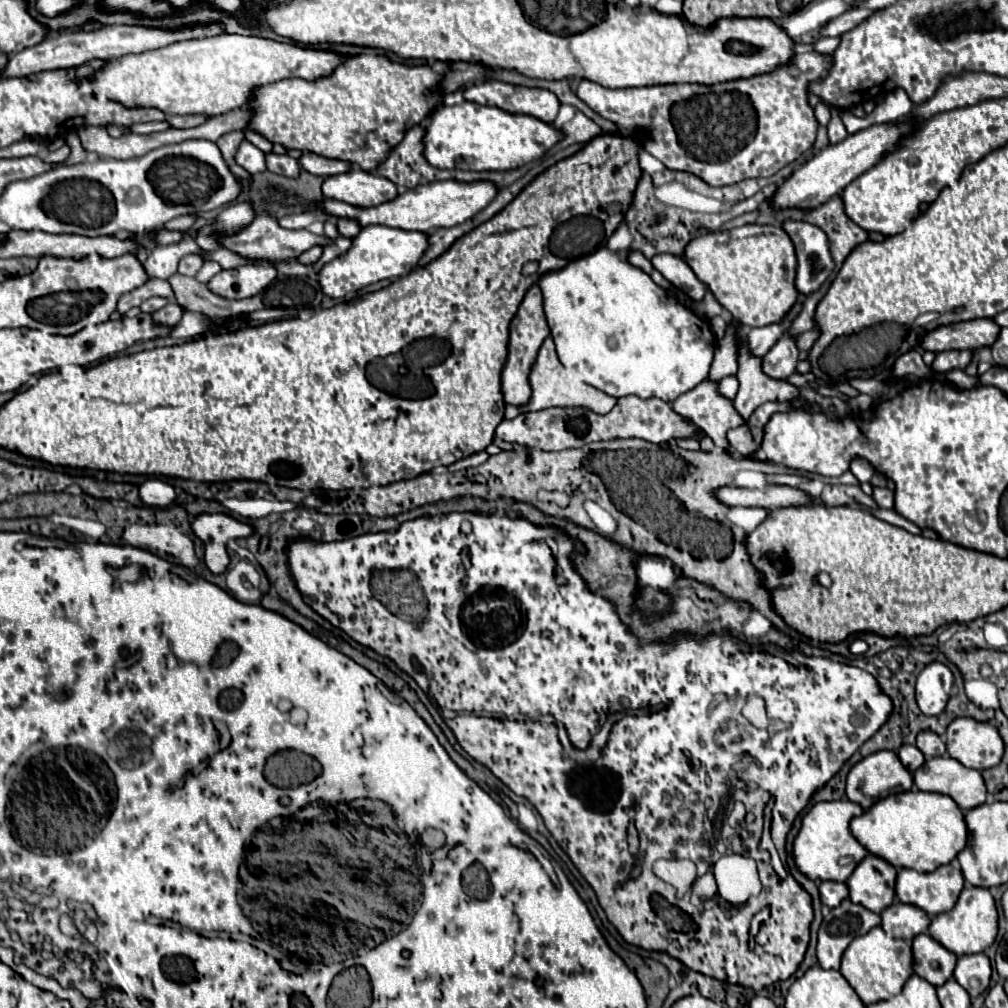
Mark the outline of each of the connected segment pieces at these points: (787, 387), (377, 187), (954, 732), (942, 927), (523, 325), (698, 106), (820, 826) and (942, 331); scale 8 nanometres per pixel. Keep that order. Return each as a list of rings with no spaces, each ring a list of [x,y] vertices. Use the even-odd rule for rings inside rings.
[[[736,328],[736,340],[738,340],[738,380],[740,390],[734,398],[734,408],[738,414],[748,420],[750,414],[764,402],[782,402],[782,400],[794,400],[798,398],[798,392],[802,392],[798,386],[790,384],[788,380],[774,380],[772,376],[766,376],[762,372],[762,358],[754,356],[748,348],[746,340],[746,328]]]
[[[354,166],[350,172],[338,176],[328,176],[322,182],[322,194],[326,198],[336,198],[352,206],[378,206],[396,196],[396,184],[378,176],[374,172],[364,172]]]
[[[970,718],[952,720],[946,730],[948,754],[966,768],[986,770],[1002,760],[1004,744],[994,722]]]
[[[976,886],[964,888],[956,906],[950,912],[934,916],[930,922],[930,936],[956,956],[984,952],[996,940],[996,934],[998,934],[998,910],[988,888]]]
[[[534,284],[526,292],[524,300],[520,302],[520,308],[518,308],[516,316],[510,322],[508,358],[506,358],[506,364],[502,368],[502,394],[504,394],[506,404],[520,406],[520,404],[528,402],[528,398],[530,398],[528,372],[530,372],[530,366],[532,366],[532,362],[536,358],[536,352],[542,346],[546,336],[550,336],[550,328],[546,324],[546,316],[544,316],[544,310],[542,310],[542,292],[540,292],[538,284]]]
[[[804,52],[804,54],[796,54],[786,66],[778,68],[776,72],[770,74],[760,74],[760,76],[752,76],[748,80],[734,80],[734,82],[726,82],[726,84],[714,84],[714,86],[702,86],[702,84],[658,84],[658,86],[644,86],[644,88],[618,88],[618,90],[610,90],[604,88],[592,80],[578,80],[576,84],[576,96],[586,102],[594,112],[598,112],[602,118],[612,120],[620,130],[626,132],[638,132],[638,130],[646,130],[648,138],[644,140],[644,150],[650,152],[652,156],[656,156],[660,162],[664,162],[666,168],[670,170],[684,170],[690,174],[700,176],[704,182],[708,182],[710,186],[728,186],[728,184],[736,184],[740,180],[746,178],[766,178],[776,174],[780,168],[784,168],[786,164],[794,162],[800,154],[804,154],[806,150],[812,148],[814,140],[816,140],[816,130],[818,130],[818,120],[814,116],[814,108],[808,104],[808,86],[812,82],[820,82],[828,76],[832,68],[832,54],[820,54],[820,52]]]
[[[834,800],[834,802],[818,802],[812,810],[802,818],[802,828],[794,840],[794,860],[800,872],[804,872],[812,880],[836,880],[846,882],[854,870],[854,866],[868,854],[862,844],[850,834],[850,820],[860,816],[864,810],[860,804],[850,800]],[[840,856],[852,856],[854,862],[848,866],[838,866]]]
[[[978,318],[968,322],[956,322],[948,326],[938,326],[930,332],[922,334],[920,346],[930,352],[942,350],[976,350],[984,346],[992,346],[998,338],[1000,326],[994,320]]]

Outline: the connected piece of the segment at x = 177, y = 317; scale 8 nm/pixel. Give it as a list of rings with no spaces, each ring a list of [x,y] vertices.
[[[168,302],[162,310],[154,312],[152,318],[160,324],[168,324],[168,326],[174,326],[182,320],[182,314],[184,314],[184,308],[178,304],[178,302]]]

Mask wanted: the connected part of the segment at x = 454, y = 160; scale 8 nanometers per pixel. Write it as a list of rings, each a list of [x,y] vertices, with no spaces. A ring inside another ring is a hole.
[[[462,102],[458,106],[442,106],[432,112],[424,136],[424,156],[436,168],[502,172],[542,158],[562,138],[562,130],[534,116],[510,114],[502,108]]]

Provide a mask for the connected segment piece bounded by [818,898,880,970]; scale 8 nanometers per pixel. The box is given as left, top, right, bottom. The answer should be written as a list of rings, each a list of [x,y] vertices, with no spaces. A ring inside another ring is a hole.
[[[848,898],[824,916],[818,930],[818,962],[824,970],[840,970],[840,958],[854,936],[862,936],[880,924],[880,916],[852,904]]]

